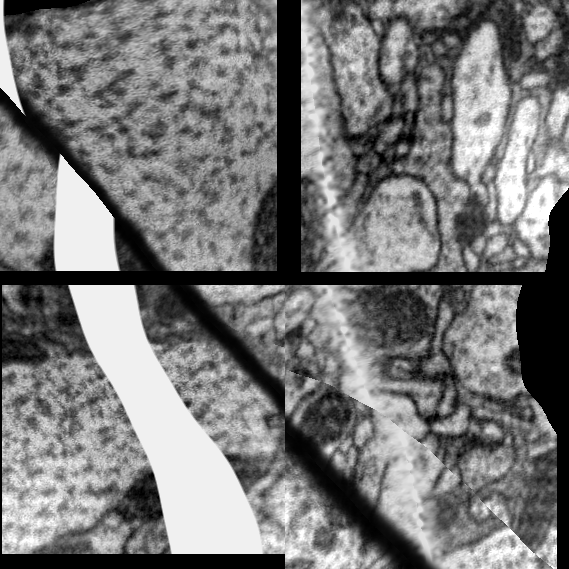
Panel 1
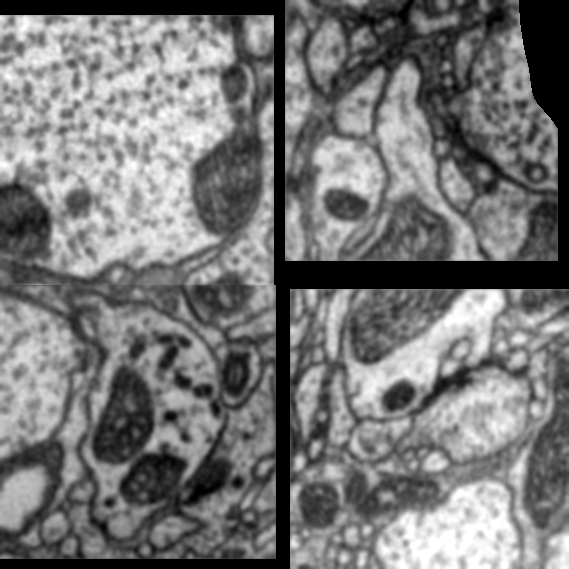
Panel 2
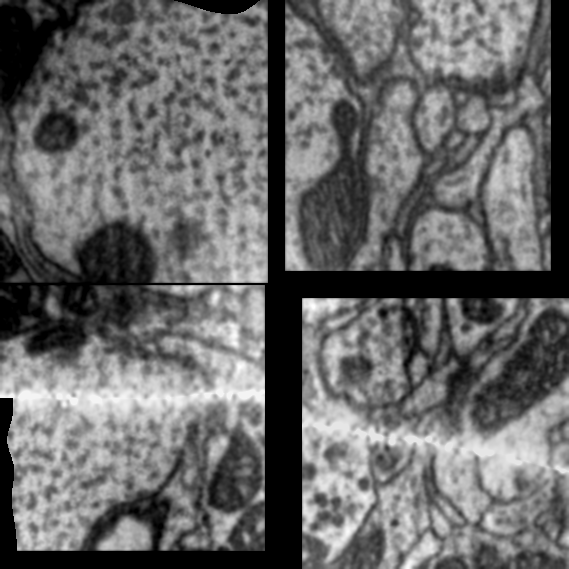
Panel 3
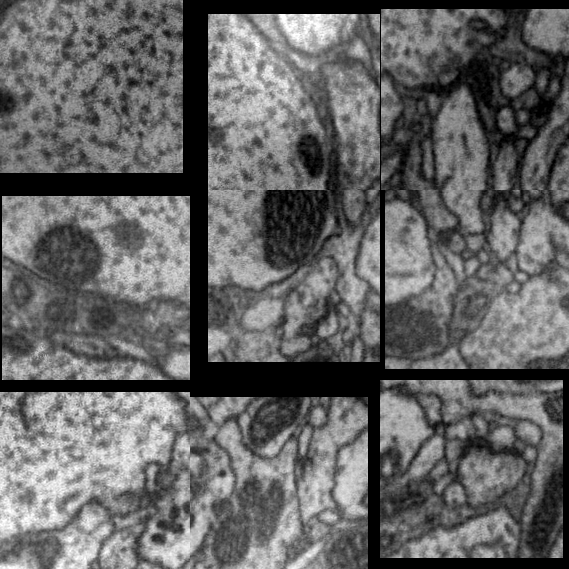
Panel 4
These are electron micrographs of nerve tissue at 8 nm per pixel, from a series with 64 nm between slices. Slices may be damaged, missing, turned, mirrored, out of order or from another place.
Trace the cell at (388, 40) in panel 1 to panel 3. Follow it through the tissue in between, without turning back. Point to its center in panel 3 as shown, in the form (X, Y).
(434, 121)

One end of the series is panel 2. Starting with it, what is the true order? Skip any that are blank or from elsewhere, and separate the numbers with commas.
2, 3, 4, 1

